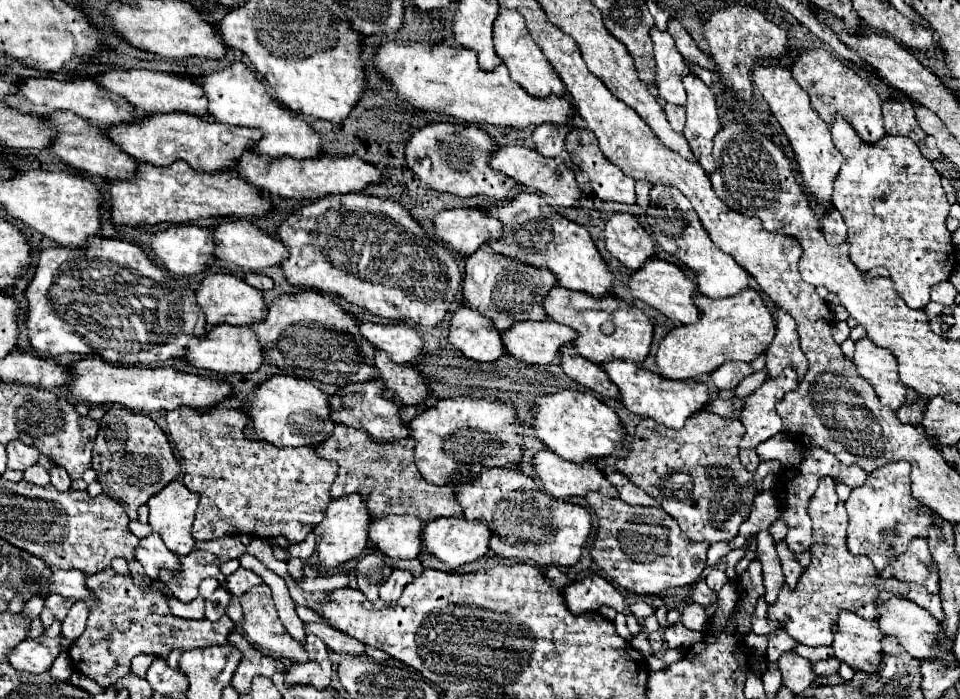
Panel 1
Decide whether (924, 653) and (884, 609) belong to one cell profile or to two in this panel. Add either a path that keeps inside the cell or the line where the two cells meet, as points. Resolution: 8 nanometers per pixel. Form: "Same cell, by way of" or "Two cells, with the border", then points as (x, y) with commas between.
Same cell, by way of (908, 629)

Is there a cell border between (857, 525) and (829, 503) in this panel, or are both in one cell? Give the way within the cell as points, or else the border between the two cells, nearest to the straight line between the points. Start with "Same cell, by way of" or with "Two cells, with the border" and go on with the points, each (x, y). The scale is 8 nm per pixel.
Two cells, with the border (845, 502), (845, 509), (848, 517), (846, 548), (853, 555), (866, 556), (866, 558), (869, 558), (870, 562), (874, 565), (876, 572), (879, 573)

